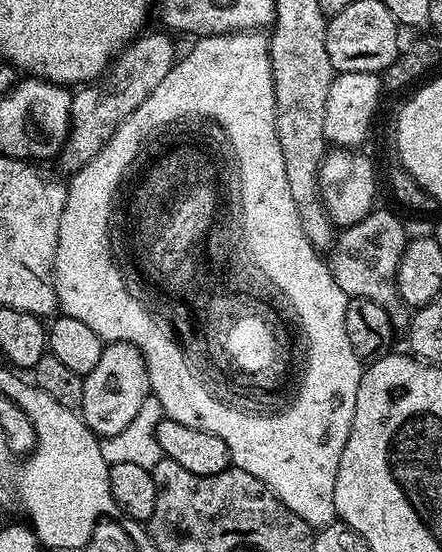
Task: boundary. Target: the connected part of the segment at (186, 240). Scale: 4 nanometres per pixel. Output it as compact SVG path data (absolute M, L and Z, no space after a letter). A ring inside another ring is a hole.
M240 30L234 34L206 34L198 37L197 42L189 51L182 53L174 62L171 72L163 76L159 88L131 112L119 124L119 128L83 164L80 170L72 171L67 185L67 204L63 208L63 220L59 220L59 244L55 252L55 268L53 269L53 279L55 280L55 292L57 293L57 304L61 314L66 314L72 318L83 320L97 335L101 337L102 342L108 344L111 342L132 342L139 348L139 352L145 361L145 367L149 373L149 388L152 397L159 400L164 417L171 420L179 420L179 424L187 424L187 428L199 428L203 432L211 432L214 436L219 436L223 444L227 444L229 461L234 467L243 472L251 472L275 495L295 516L299 516L307 525L320 528L329 526L337 518L337 509L335 508L335 476L339 468L339 456L343 456L343 448L349 439L351 424L355 416L355 400L359 394L359 380L363 369L363 359L358 354L354 354L351 348L351 340L347 340L347 304L350 297L345 294L339 284L332 276L330 263L316 250L307 240L307 232L303 232L303 224L299 220L299 212L295 208L295 200L291 197L291 188L287 185L287 168L283 168L283 148L279 148L279 136L277 135L277 109L275 108L275 88L273 87L273 73L271 72L271 60L269 59L269 40L264 33L255 30Z

